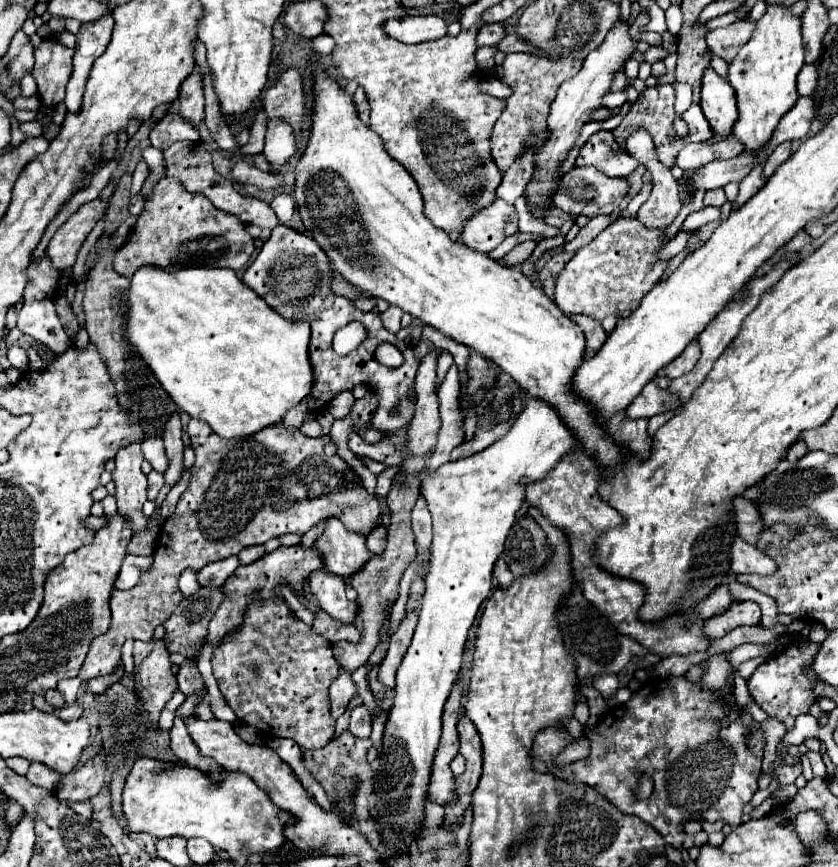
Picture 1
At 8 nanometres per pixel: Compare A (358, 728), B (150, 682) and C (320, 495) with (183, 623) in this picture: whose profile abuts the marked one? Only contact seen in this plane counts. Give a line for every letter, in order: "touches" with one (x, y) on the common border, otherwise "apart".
A: apart
B: touches (165, 646)
C: touches (173, 611)

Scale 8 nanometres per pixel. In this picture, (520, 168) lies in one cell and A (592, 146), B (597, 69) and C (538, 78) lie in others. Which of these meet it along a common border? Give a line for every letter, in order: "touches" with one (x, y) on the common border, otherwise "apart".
A: apart
B: touches (532, 175)
C: touches (519, 160)

